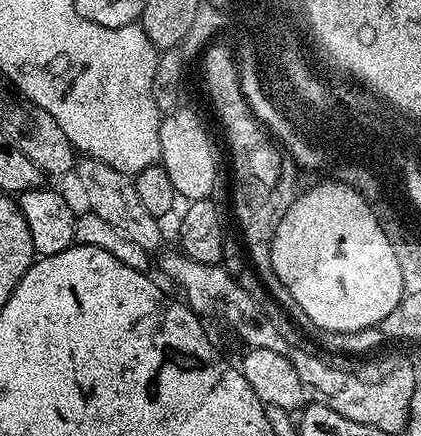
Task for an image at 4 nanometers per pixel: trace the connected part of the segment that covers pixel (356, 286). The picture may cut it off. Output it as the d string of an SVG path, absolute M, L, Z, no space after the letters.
M341 179L325 181L322 185L313 185L306 193L298 192L294 196L292 203L289 204L289 209L279 223L279 227L273 232L271 267L275 267L275 275L279 275L283 287L287 287L287 291L291 291L291 299L295 299L295 303L299 307L303 307L310 326L318 325L316 328L326 333L359 333L363 329L372 329L378 326L387 315L391 315L391 311L395 311L395 307L403 295L403 275L399 267L399 259L395 259L395 247L391 247L389 242L390 234L381 230L381 225L377 220L376 216L367 213L365 199L361 197L361 194Z

